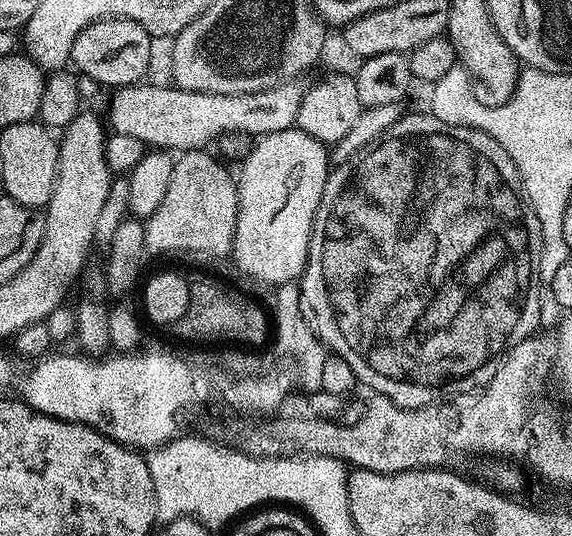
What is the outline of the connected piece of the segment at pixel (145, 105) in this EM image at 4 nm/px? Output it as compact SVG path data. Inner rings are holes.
M139 81L129 87L119 87L110 99L109 130L136 137L150 149L165 149L171 153L201 151L210 142L228 134L261 137L283 131L296 124L303 88L297 82L281 83L278 87L260 93L196 93L181 91L167 85L157 87L151 81ZM254 135L254 136L253 136Z

